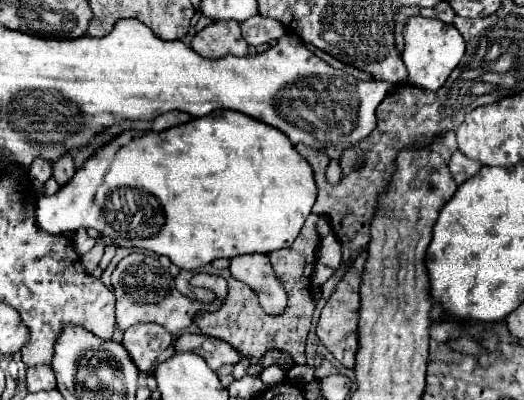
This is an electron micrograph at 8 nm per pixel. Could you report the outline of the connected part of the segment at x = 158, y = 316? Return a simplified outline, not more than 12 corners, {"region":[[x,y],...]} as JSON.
{"region":[[133,253],[111,275],[117,327],[159,323],[179,335],[199,303],[157,255]]}

